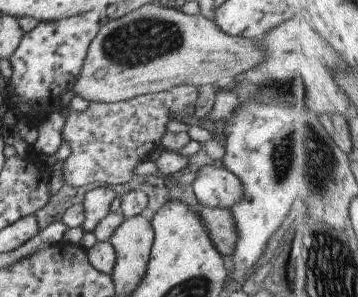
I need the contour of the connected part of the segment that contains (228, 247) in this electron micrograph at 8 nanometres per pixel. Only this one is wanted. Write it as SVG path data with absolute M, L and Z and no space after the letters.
M201 207L203 223L208 227L212 244L221 255L233 255L237 245L238 233L235 218L231 211L223 208Z

